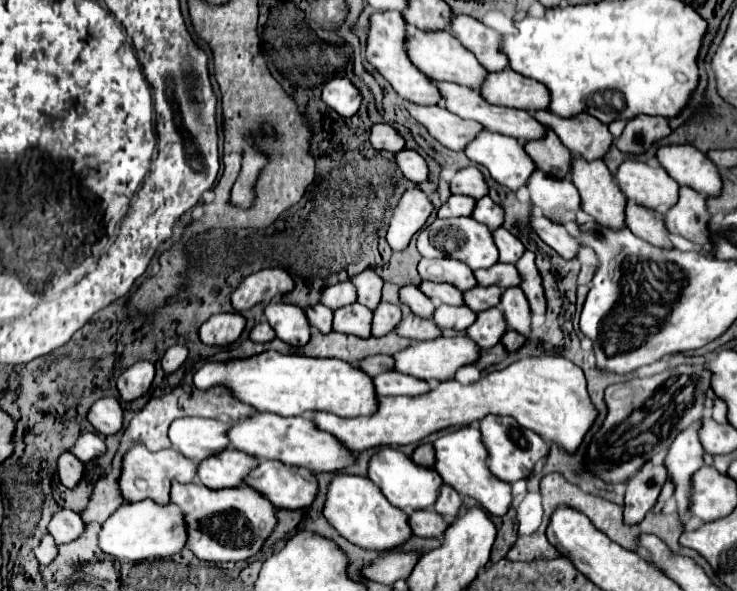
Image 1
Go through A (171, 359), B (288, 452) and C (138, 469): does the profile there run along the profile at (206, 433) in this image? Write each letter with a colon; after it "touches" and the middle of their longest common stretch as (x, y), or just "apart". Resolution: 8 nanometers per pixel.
A: apart
B: touches (228, 436)
C: touches (184, 455)

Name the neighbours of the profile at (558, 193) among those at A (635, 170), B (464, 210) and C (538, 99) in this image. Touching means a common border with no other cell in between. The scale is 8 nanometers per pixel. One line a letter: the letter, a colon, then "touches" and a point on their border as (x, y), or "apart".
A: apart
B: apart
C: apart

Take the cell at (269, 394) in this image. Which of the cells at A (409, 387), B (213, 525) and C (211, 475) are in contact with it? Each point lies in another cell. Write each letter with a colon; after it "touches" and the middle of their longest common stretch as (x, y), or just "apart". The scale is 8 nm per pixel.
A: touches (374, 387)
B: apart
C: apart

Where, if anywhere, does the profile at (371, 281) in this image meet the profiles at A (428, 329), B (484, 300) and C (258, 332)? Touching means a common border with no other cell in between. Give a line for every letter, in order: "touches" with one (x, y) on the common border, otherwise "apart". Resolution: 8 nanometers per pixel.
A: apart
B: apart
C: apart

